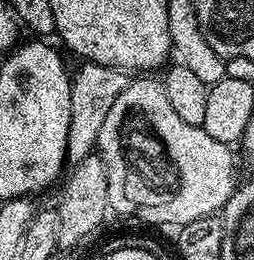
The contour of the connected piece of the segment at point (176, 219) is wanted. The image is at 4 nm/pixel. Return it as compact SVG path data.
M139 75L136 79L128 80L125 91L121 91L121 95L117 95L117 99L113 102L113 107L109 107L109 116L105 118L105 123L101 123L101 131L99 132L99 144L97 152L99 158L105 163L105 175L109 179L109 209L112 214L120 213L123 217L136 217L139 221L144 221L147 225L172 225L178 227L185 223L193 223L193 219L201 219L202 217L212 216L216 211L222 210L222 207L229 198L234 195L237 188L237 180L235 181L235 157L231 154L233 151L231 145L221 143L217 139L213 139L213 135L209 135L206 131L197 125L185 123L185 119L180 119L177 111L173 111L173 106L169 103L169 95L165 95L165 87L162 80L156 79L151 75Z

